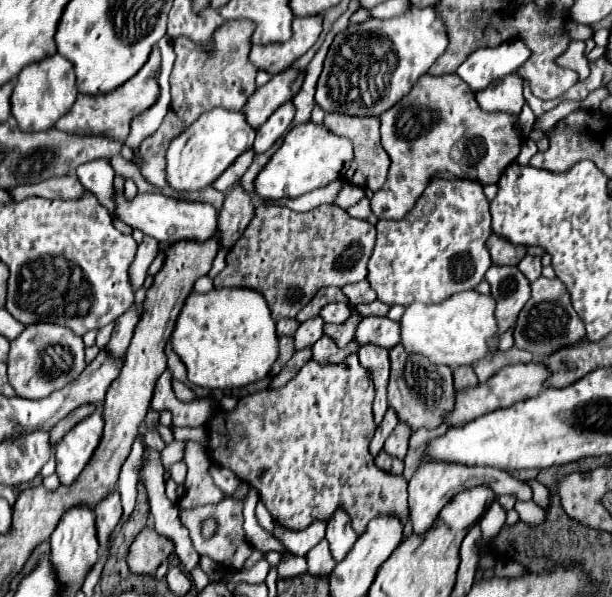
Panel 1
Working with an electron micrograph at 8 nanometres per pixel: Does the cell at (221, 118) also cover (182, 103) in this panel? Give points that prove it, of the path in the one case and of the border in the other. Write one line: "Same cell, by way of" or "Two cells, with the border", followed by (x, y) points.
Two cells, with the border (168, 183), (166, 180), (166, 152), (172, 138), (178, 137), (203, 113), (207, 113), (211, 109), (224, 107), (231, 111), (244, 110)

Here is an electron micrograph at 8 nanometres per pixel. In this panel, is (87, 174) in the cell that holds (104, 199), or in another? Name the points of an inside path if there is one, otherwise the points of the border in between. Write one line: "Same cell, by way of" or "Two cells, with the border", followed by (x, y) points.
Same cell, by way of (101, 182), (94, 168)

